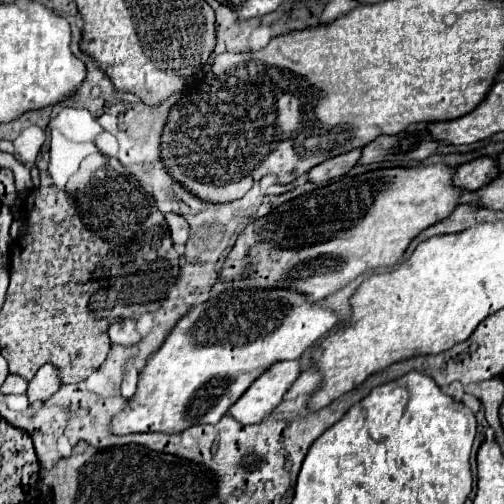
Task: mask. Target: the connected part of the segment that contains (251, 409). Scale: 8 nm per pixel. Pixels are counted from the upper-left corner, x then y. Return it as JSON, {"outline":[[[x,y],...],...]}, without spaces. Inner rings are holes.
{"outline":[[[297,360],[273,364],[229,408],[229,414],[241,424],[253,424],[257,420],[263,420],[283,400],[283,394],[295,382],[299,372],[301,370]]]}

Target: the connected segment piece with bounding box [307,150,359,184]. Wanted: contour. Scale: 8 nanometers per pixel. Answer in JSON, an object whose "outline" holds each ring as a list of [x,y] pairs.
{"outline":[[[359,150],[345,152],[345,154],[341,154],[341,156],[329,158],[329,160],[325,160],[323,164],[319,164],[319,166],[315,166],[315,168],[311,170],[311,172],[307,174],[307,180],[313,182],[313,184],[319,184],[319,182],[337,178],[337,176],[343,176],[343,174],[347,174],[347,172],[355,166],[357,156],[359,156]]]}

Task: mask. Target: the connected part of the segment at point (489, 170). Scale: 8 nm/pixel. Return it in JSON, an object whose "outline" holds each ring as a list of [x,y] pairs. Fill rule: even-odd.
{"outline":[[[487,156],[477,158],[477,160],[471,160],[471,162],[455,168],[453,186],[473,192],[473,190],[489,184],[491,180],[495,180],[497,174],[499,174],[499,168],[493,158],[487,158]]]}

